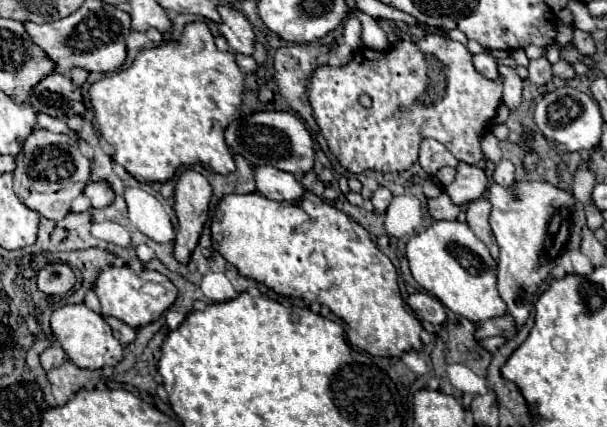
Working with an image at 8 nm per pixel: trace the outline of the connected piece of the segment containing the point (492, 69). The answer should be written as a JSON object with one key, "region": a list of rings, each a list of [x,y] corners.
{"region":[[[484,53],[484,55],[474,55],[474,67],[476,71],[480,71],[486,79],[498,79],[500,73],[498,73],[498,63],[492,55]]]}

